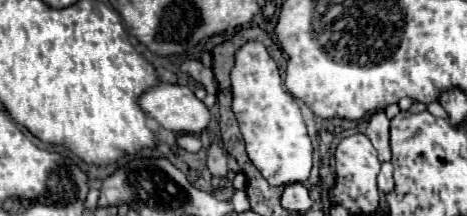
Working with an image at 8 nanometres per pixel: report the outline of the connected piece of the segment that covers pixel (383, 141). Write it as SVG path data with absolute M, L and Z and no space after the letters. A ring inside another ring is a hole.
M375 112L371 116L365 134L371 140L371 144L375 146L377 154L379 154L379 160L381 162L391 160L391 148L389 148L389 118L385 116L385 112Z

